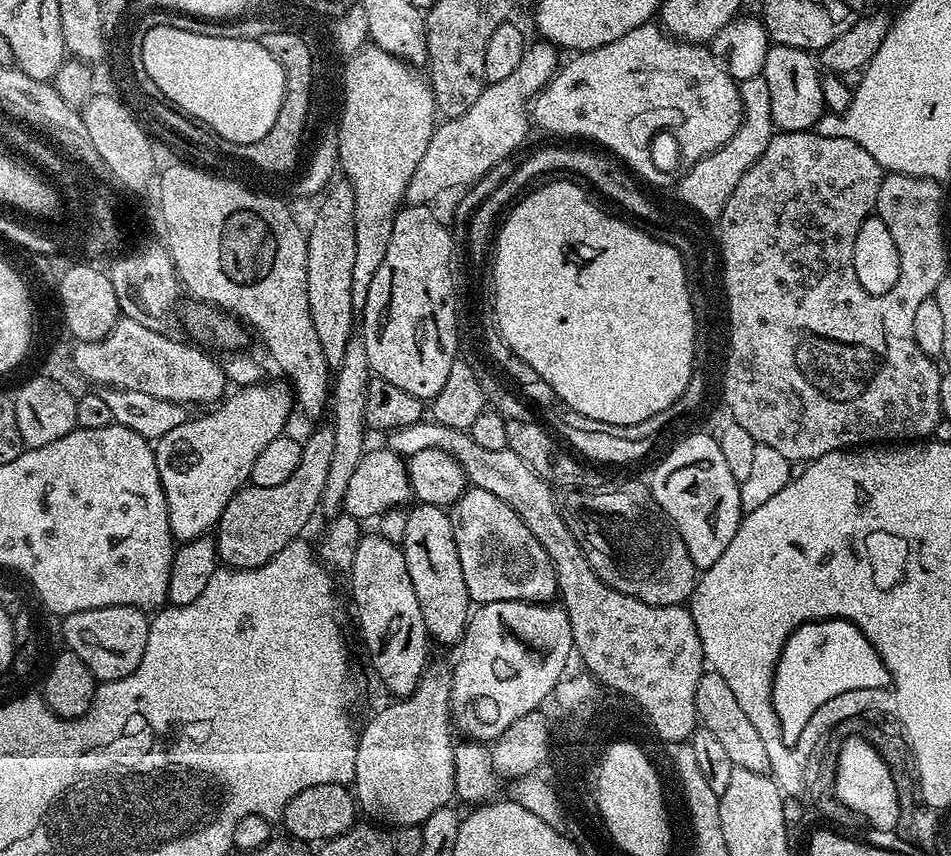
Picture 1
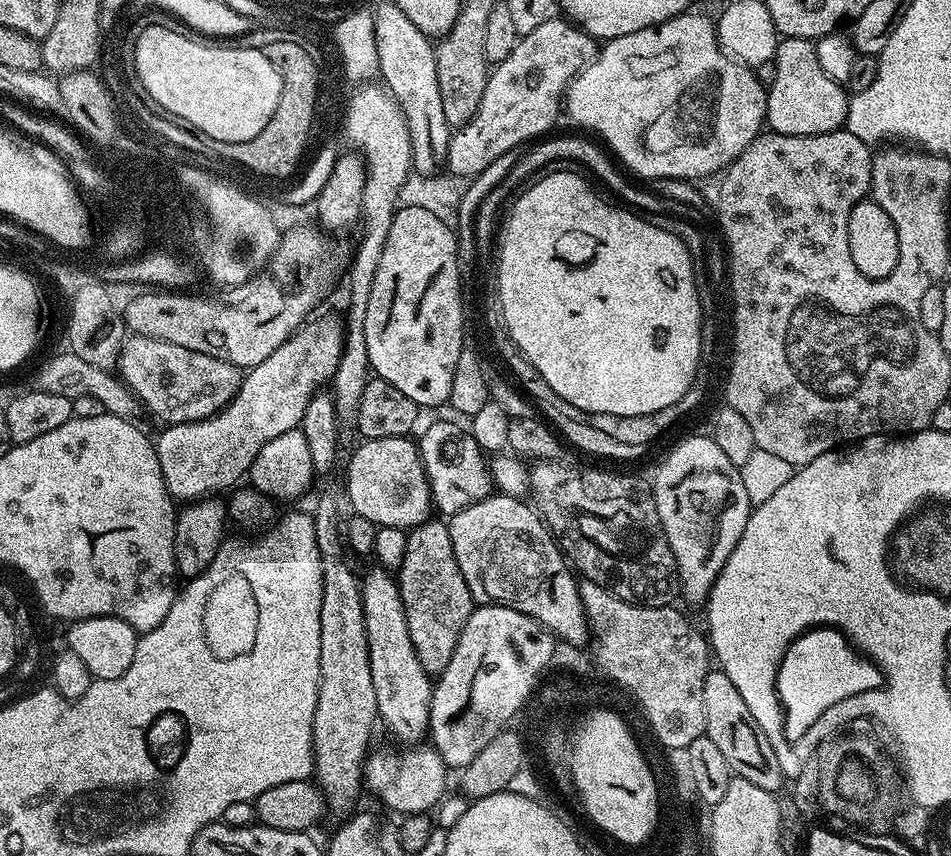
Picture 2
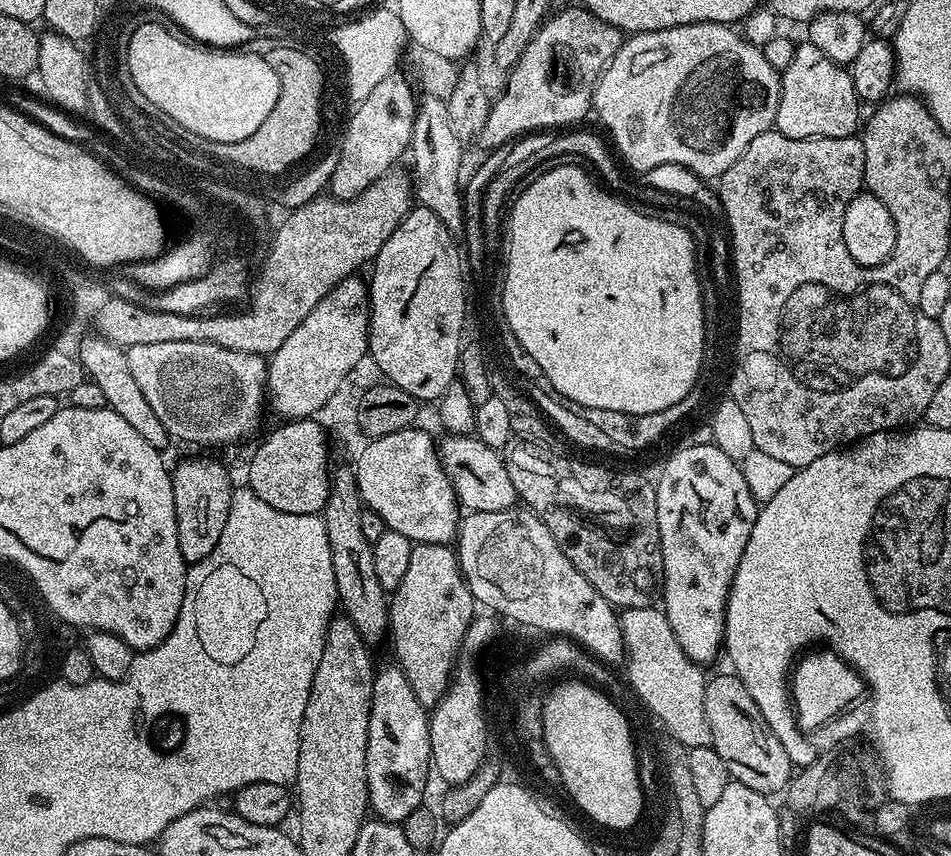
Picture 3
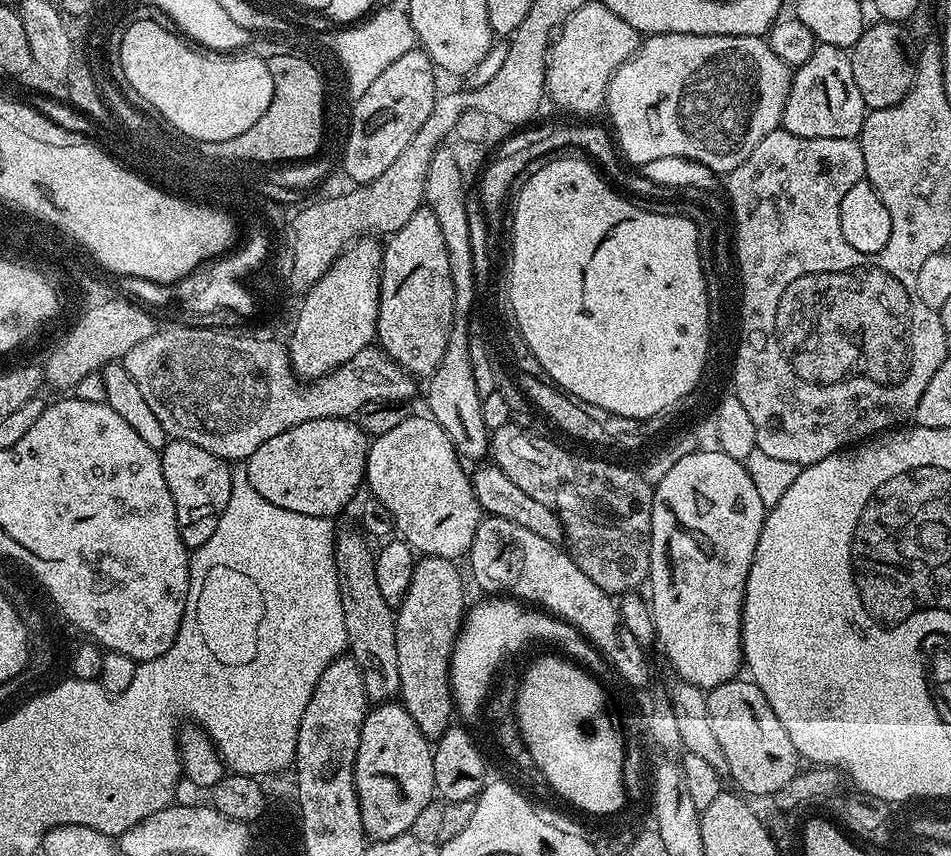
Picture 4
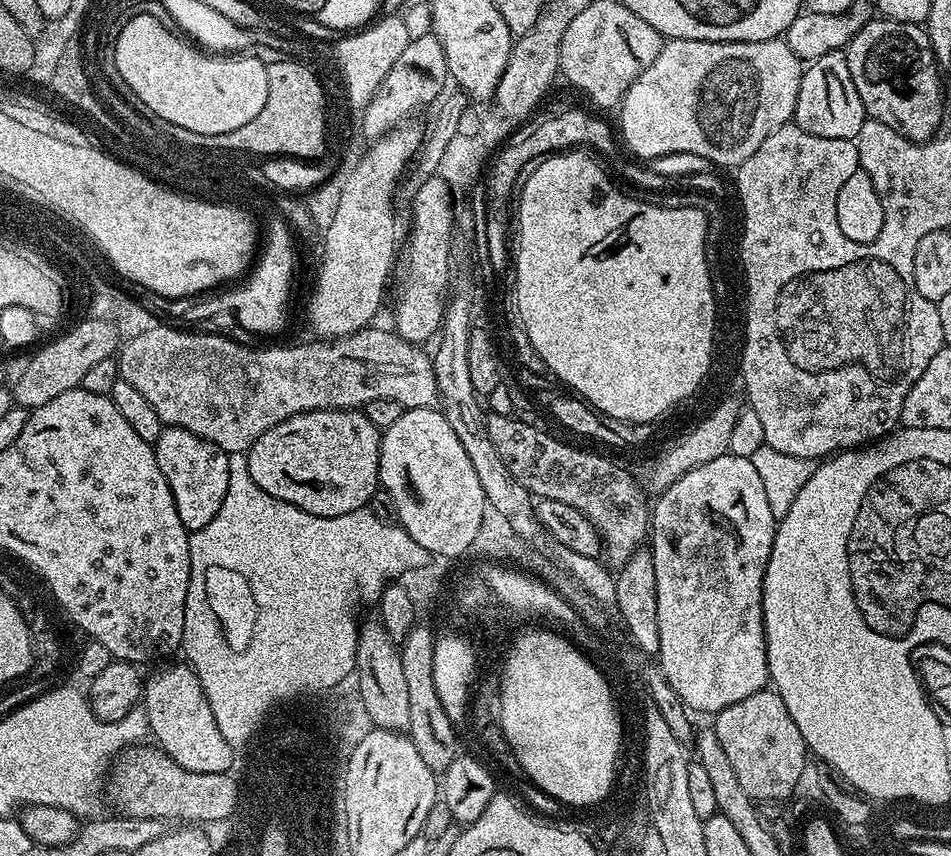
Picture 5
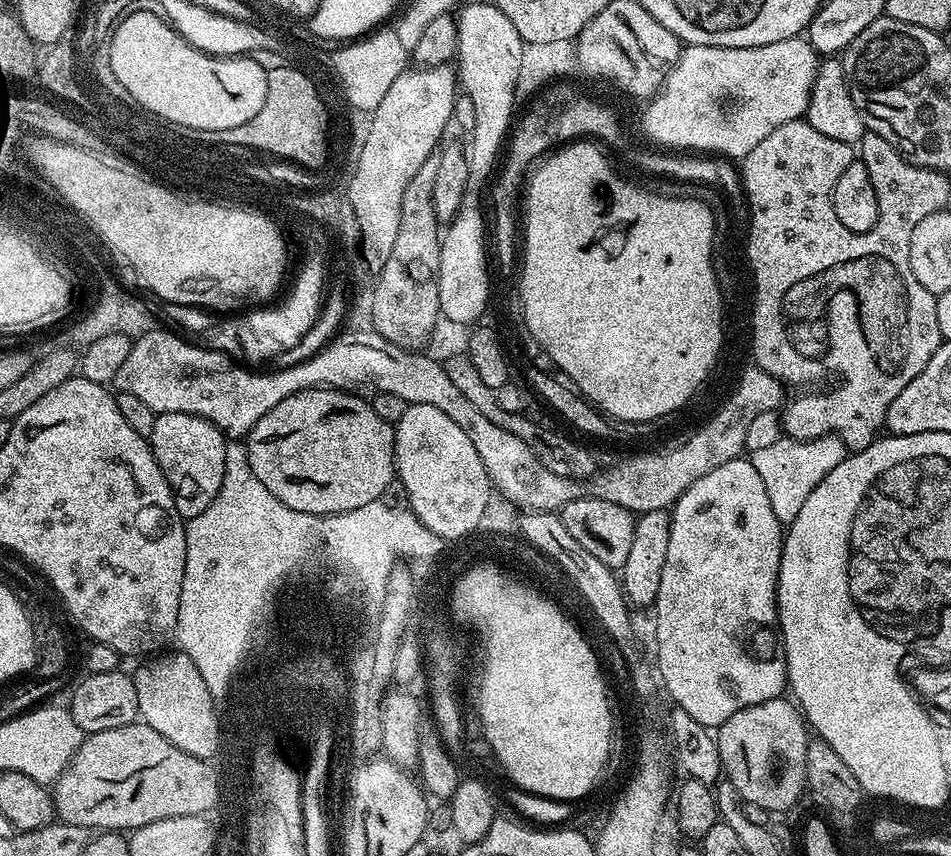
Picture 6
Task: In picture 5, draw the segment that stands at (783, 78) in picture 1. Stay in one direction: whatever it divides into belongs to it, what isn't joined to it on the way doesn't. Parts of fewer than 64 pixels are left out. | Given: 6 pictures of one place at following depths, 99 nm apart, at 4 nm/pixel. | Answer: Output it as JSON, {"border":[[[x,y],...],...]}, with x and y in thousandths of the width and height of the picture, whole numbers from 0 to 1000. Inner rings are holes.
{"border":[[[886,60],[865,63],[846,78],[843,100],[839,100],[835,143],[843,152],[848,152],[848,157],[856,157],[860,161],[899,164],[910,139],[906,114],[902,114],[898,91],[894,91],[892,67]]]}

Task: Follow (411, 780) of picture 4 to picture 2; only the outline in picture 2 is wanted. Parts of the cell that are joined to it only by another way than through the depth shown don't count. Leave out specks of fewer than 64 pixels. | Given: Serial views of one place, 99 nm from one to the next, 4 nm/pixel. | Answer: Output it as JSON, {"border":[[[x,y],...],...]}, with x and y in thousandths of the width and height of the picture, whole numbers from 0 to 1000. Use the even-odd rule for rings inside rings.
{"border":[[[391,661],[387,669],[382,669],[379,680],[379,693],[381,694],[381,708],[383,709],[383,725],[385,727],[385,750],[389,759],[389,792],[393,792],[393,815],[395,817],[395,835],[399,845],[404,846],[404,850],[416,864],[422,864],[422,870],[436,871],[441,870],[443,866],[451,859],[452,829],[453,829],[453,813],[455,806],[455,796],[452,789],[447,784],[444,775],[440,771],[440,764],[436,763],[435,752],[431,748],[431,737],[427,727],[427,713],[424,711],[423,699],[421,697],[420,685],[417,682],[417,674],[413,672],[409,665],[401,664],[399,661]]]}

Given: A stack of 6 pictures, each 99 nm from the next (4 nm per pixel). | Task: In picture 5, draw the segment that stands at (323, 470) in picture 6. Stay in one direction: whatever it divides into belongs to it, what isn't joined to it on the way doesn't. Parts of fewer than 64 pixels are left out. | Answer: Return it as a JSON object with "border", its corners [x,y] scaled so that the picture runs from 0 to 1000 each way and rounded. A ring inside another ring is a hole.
{"border":[[[361,477],[360,479],[330,479],[309,484],[301,488],[301,493],[292,493],[267,521],[261,525],[261,548],[263,558],[280,572],[288,582],[297,586],[305,586],[305,591],[313,591],[322,596],[322,600],[335,603],[354,603],[368,600],[372,596],[384,592],[395,572],[401,569],[399,556],[399,528],[401,501],[383,486],[382,480]]]}

